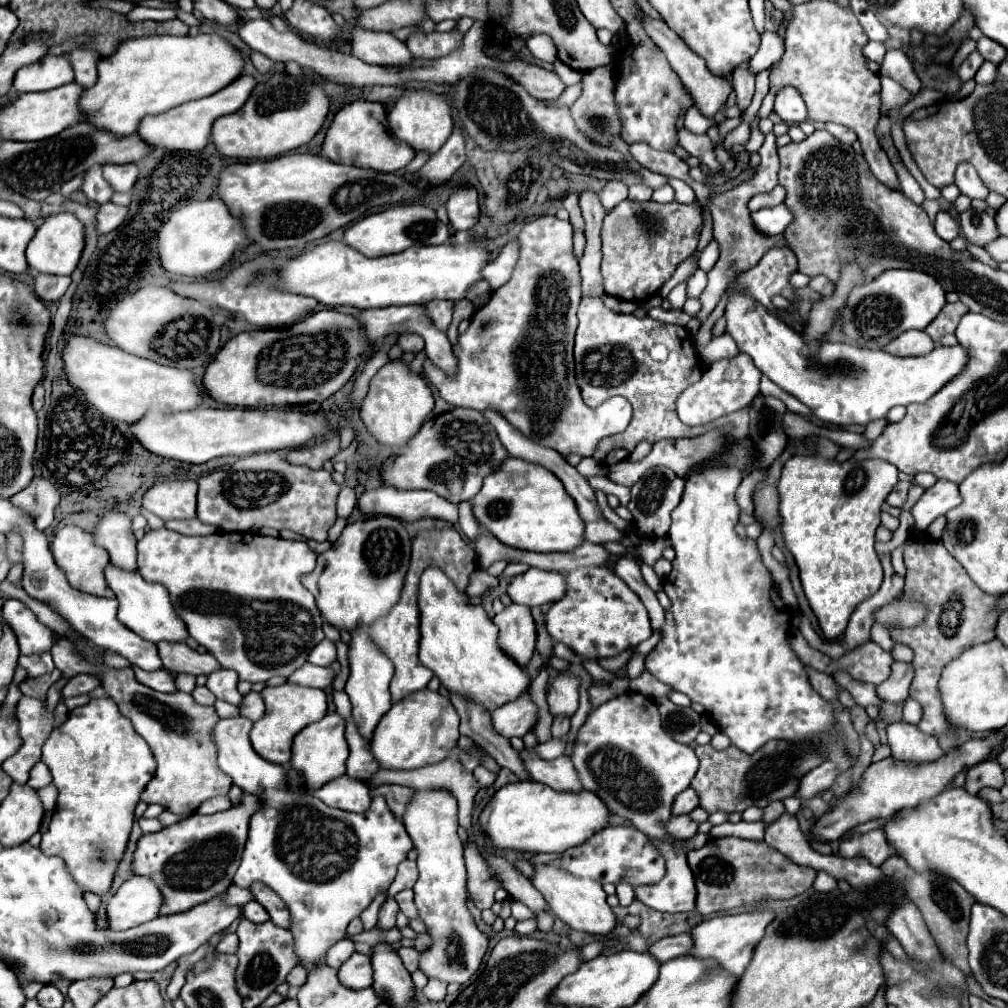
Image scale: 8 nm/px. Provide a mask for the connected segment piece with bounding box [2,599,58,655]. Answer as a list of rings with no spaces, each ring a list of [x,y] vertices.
[[[4,599],[2,623],[14,631],[22,655],[50,651],[58,641],[58,635],[50,627],[42,625],[36,615],[18,599]]]

